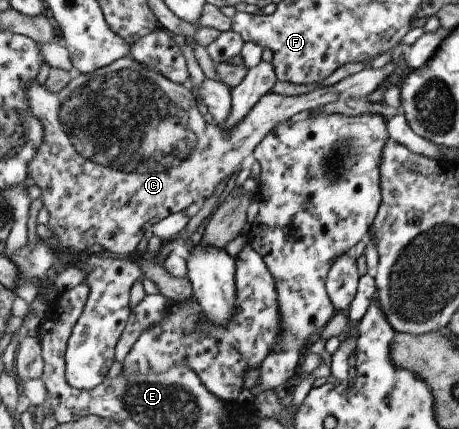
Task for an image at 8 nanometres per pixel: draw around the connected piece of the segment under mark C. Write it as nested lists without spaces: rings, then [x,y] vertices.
[[[131,55],[91,73],[81,73],[60,92],[52,92],[35,80],[29,89],[30,110],[43,122],[45,139],[38,155],[30,161],[30,177],[41,189],[42,201],[50,211],[47,227],[58,239],[53,249],[62,258],[70,254],[81,256],[88,254],[89,249],[98,243],[108,255],[131,257],[137,254],[137,245],[149,229],[189,205],[201,204],[213,197],[217,187],[239,171],[241,163],[249,155],[254,155],[258,145],[277,125],[301,111],[313,112],[337,100],[366,99],[393,66],[392,61],[379,70],[367,66],[333,85],[321,86],[296,96],[286,96],[273,90],[264,95],[232,130],[205,121],[197,109],[198,98],[188,85],[171,81],[165,74],[149,69]]]

